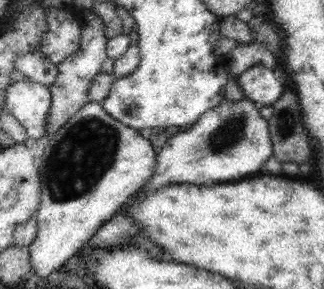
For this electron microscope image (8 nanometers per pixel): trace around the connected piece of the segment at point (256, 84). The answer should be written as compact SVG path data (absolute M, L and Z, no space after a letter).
M264 64L249 67L238 75L238 84L244 92L244 97L263 106L272 105L278 101L284 91L285 82L282 70L272 70Z

